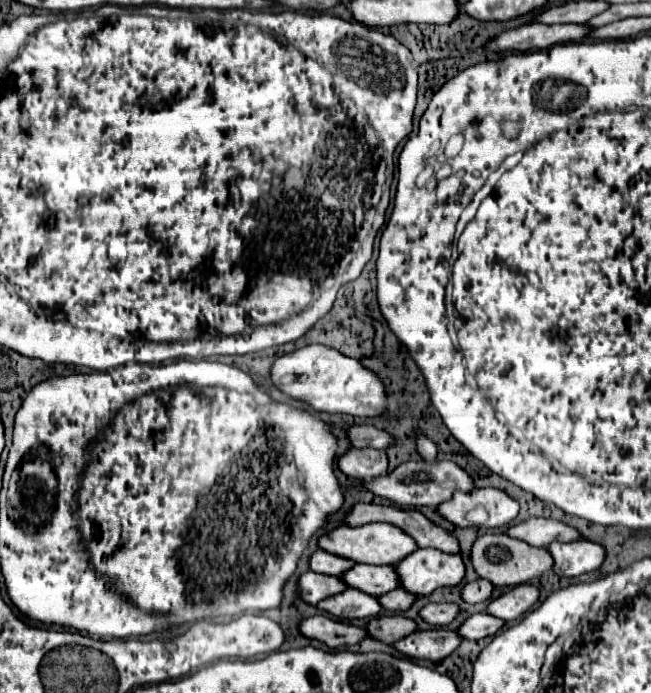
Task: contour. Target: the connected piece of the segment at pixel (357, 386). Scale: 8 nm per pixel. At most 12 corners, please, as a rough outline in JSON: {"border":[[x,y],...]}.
{"border":[[326,345],[272,365],[272,381],[316,411],[378,417],[378,373]]}

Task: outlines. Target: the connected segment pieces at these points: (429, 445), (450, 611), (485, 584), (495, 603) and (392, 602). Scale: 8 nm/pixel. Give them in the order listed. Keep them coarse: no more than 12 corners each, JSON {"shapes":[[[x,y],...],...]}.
{"shapes":[[[418,437],[418,453],[426,461],[436,461],[438,449],[426,439]],[[428,603],[420,617],[448,625],[460,613],[456,603]],[[486,579],[466,583],[462,599],[466,603],[488,601],[494,585]],[[532,583],[516,585],[492,599],[486,613],[520,619],[538,601]],[[402,589],[380,595],[378,601],[388,611],[406,611],[416,595]]]}

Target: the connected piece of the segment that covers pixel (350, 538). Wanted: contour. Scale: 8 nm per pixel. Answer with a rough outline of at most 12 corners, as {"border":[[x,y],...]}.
{"border":[[392,523],[342,527],[318,545],[370,565],[398,565],[418,549]]}

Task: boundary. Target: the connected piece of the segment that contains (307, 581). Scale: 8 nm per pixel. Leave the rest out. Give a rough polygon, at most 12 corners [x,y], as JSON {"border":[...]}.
{"border":[[306,571],[298,581],[300,597],[310,605],[338,595],[342,577]]}

